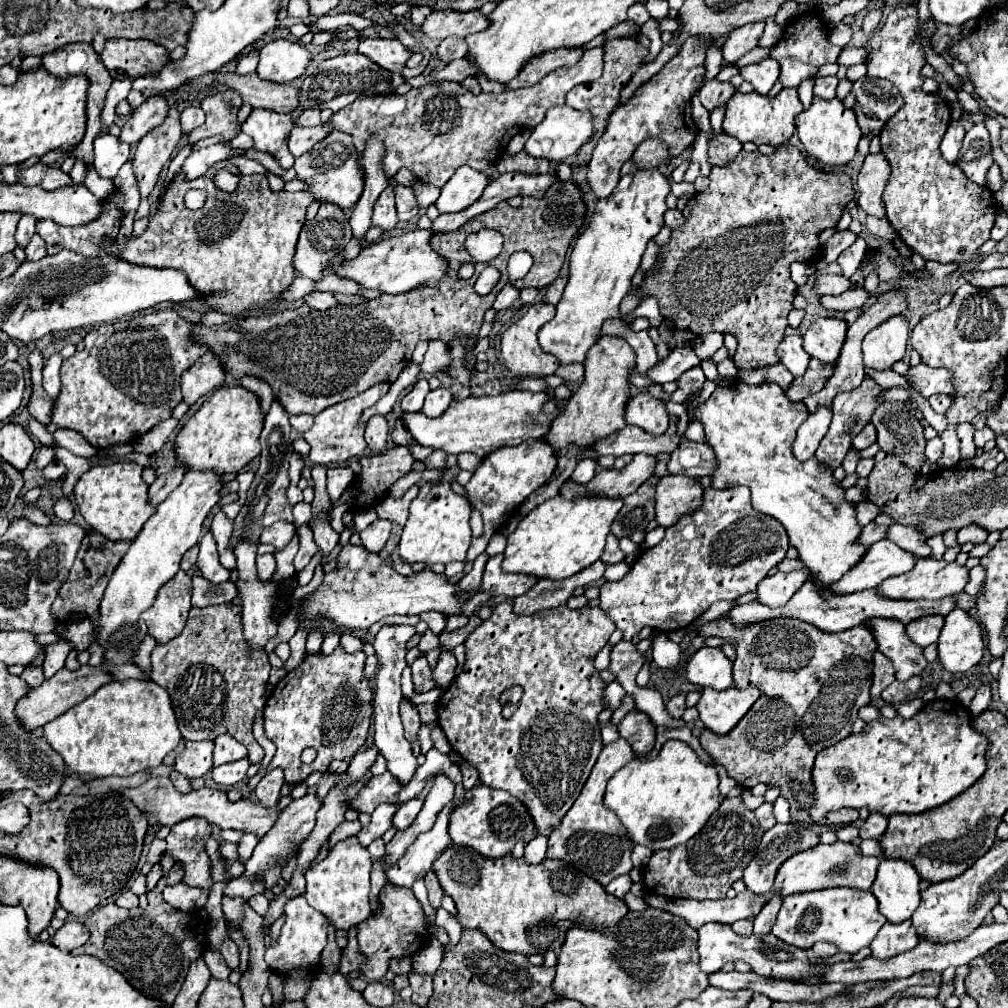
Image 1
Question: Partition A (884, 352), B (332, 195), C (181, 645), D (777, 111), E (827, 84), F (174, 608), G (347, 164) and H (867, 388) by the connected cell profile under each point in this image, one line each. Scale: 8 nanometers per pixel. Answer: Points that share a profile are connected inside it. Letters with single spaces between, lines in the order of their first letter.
A
B G
C
D
E
F
H

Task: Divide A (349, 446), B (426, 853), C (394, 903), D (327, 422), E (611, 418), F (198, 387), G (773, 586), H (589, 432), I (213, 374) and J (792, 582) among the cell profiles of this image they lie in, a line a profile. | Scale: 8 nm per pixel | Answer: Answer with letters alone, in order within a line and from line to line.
A D
B
C
E H
F I
G J

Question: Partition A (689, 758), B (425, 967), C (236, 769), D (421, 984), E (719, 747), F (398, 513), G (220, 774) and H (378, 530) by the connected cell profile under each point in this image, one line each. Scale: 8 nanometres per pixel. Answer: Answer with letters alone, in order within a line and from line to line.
A
B
C G
D
E
F
H

